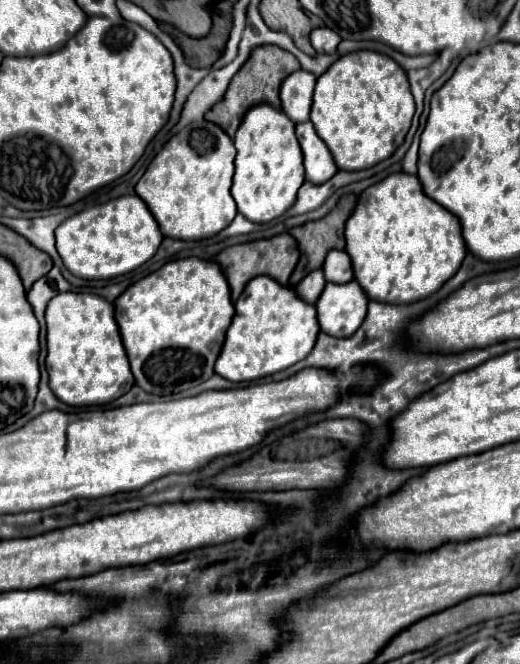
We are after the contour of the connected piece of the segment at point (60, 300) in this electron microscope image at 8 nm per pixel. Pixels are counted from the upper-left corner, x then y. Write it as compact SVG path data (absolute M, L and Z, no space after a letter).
M64 293L48 303L48 357L50 387L54 395L74 407L106 405L134 385L128 355L114 319L114 305L92 293Z

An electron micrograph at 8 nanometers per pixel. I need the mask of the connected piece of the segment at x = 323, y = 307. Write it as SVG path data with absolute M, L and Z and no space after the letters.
M356 281L326 283L320 299L316 301L322 331L336 337L352 335L366 315L368 297Z

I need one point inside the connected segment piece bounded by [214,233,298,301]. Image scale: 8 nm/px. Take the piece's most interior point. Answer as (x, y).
(277, 257)

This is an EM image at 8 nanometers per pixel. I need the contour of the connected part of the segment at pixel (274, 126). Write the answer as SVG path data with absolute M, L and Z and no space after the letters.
M260 103L248 109L236 135L236 175L232 185L232 197L238 211L254 221L266 223L280 217L296 201L296 193L304 183L304 165L298 139L294 135L294 123L280 109L268 103Z

